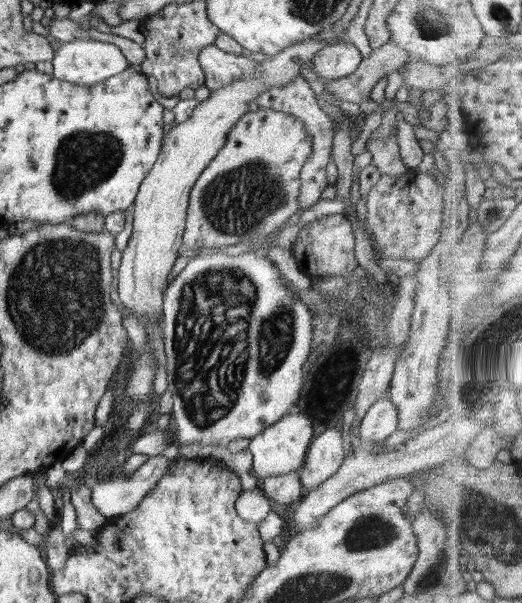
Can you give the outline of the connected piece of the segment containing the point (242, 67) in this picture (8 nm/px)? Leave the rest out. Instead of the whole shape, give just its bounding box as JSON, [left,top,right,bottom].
[199,44,258,91]

